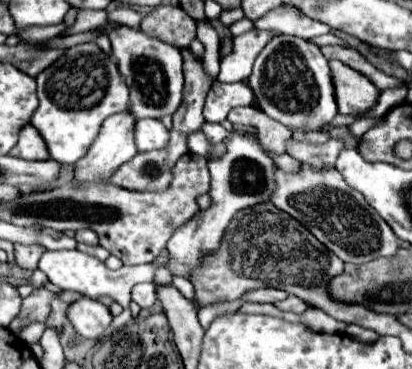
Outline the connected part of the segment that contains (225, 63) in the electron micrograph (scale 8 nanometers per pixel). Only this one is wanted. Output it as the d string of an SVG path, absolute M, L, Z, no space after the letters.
M251 30L243 36L235 38L235 48L225 60L221 60L221 72L217 80L221 82L241 82L251 74L251 66L255 60L255 54L263 50L269 38L273 38L273 32L263 30Z

